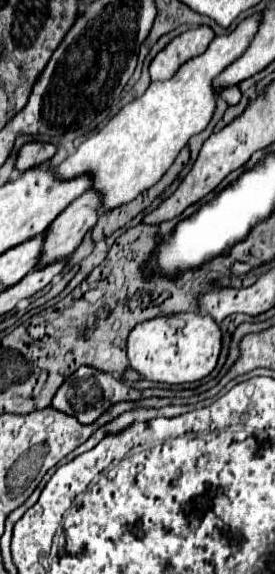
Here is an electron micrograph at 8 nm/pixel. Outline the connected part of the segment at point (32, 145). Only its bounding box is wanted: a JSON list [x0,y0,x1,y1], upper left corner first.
[16,142,56,172]

